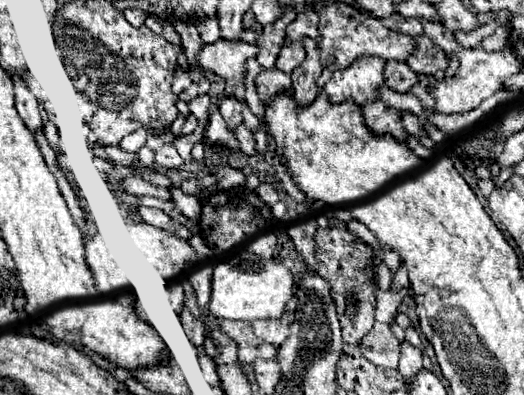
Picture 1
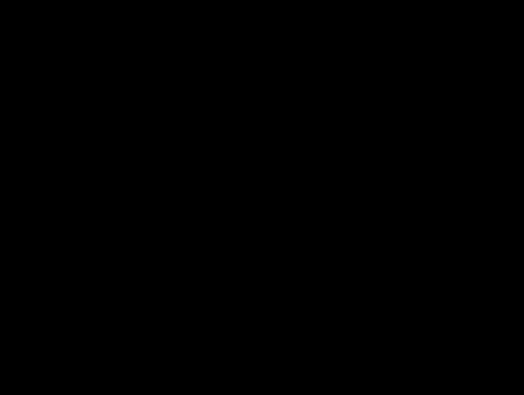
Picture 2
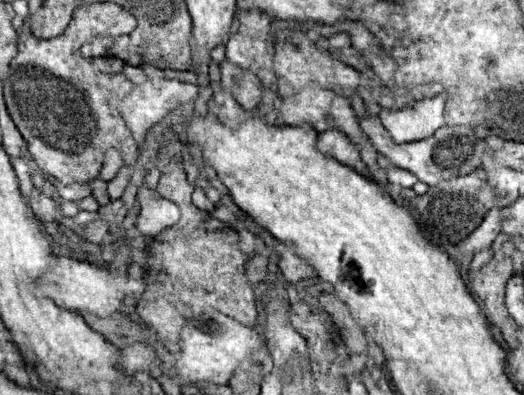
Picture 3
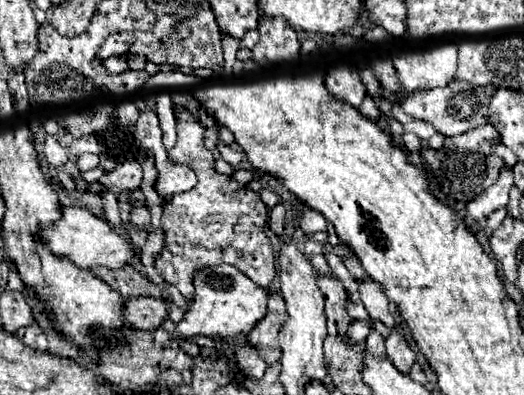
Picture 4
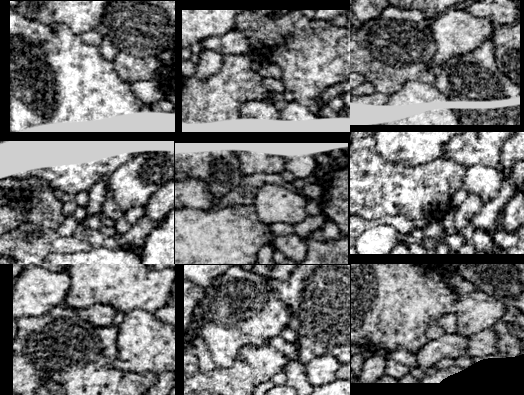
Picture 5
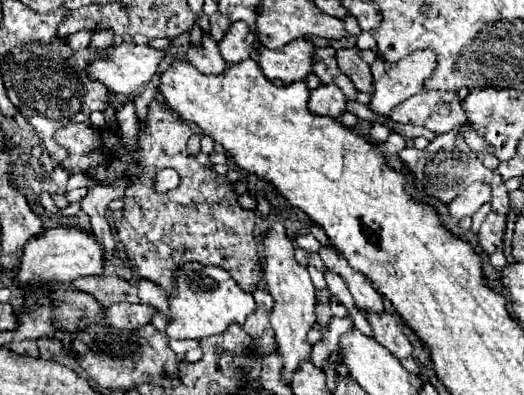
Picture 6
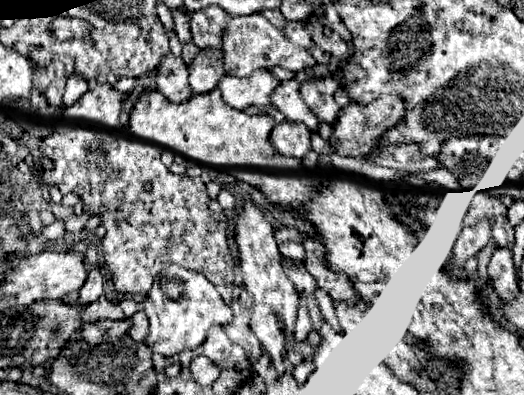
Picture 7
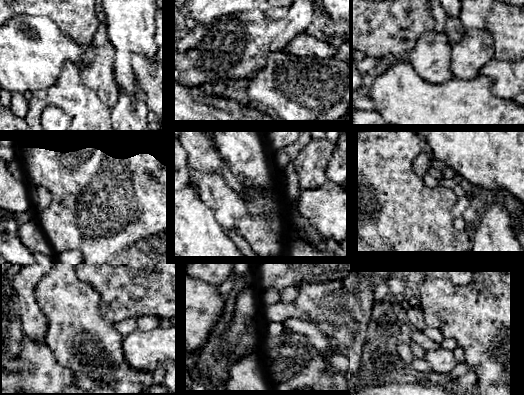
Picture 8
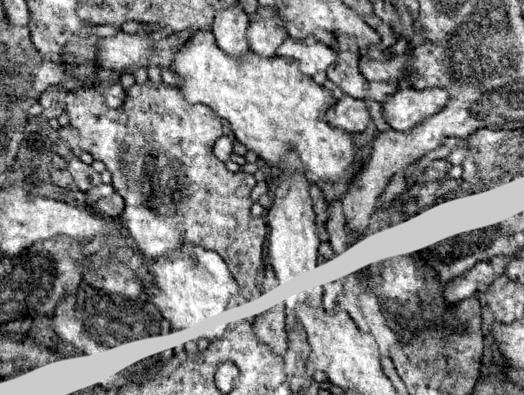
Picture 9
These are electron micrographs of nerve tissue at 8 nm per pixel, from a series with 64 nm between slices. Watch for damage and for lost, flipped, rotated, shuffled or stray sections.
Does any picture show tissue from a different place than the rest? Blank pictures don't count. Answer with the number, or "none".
5

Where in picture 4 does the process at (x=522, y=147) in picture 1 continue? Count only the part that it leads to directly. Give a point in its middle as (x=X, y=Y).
(x=497, y=197)

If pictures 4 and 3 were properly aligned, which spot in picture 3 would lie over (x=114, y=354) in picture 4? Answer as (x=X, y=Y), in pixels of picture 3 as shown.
(x=94, y=390)

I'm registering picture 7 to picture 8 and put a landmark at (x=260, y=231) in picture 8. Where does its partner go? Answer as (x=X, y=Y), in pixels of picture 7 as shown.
(x=421, y=362)

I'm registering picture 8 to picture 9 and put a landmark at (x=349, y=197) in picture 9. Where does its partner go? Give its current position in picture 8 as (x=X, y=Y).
(x=210, y=346)

